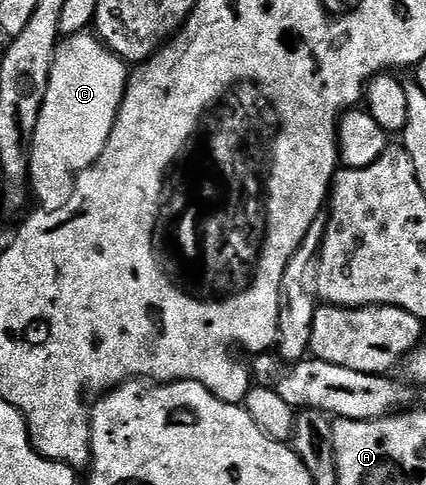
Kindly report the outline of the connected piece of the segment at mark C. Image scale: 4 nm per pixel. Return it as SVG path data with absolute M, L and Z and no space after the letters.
M93 33L63 37L52 54L50 77L45 79L46 99L42 102L42 115L34 126L32 142L32 190L38 193L43 207L57 208L65 203L75 188L76 179L104 152L110 139L122 95L126 93L128 66L113 50L107 48Z

